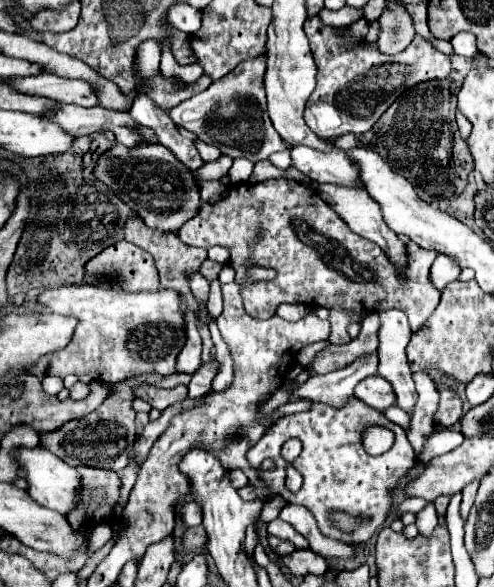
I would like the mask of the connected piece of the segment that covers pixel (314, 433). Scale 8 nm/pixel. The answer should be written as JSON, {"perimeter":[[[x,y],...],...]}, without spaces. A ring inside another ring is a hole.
{"perimeter":[[[352,396],[350,402],[346,402],[342,408],[330,408],[328,404],[314,402],[312,408],[306,412],[300,412],[294,416],[282,416],[278,424],[274,424],[274,428],[270,428],[270,432],[266,432],[266,436],[262,436],[262,440],[258,440],[254,448],[250,448],[246,458],[250,460],[250,466],[254,466],[254,470],[258,472],[262,484],[270,484],[270,492],[274,492],[274,496],[284,498],[288,504],[300,504],[308,508],[314,514],[318,528],[324,536],[346,542],[346,544],[364,544],[378,532],[378,528],[384,524],[392,508],[392,500],[394,500],[392,490],[398,488],[400,480],[416,464],[414,450],[410,448],[410,442],[406,440],[404,430],[398,424],[390,422],[380,410],[370,408],[368,404],[362,404],[362,400],[358,400],[356,396]],[[368,424],[378,424],[394,432],[396,442],[388,452],[380,456],[366,454],[360,442],[360,432]],[[290,438],[298,438],[304,446],[302,454],[292,462],[292,466],[304,478],[304,484],[296,494],[284,488],[288,462],[280,454],[282,444]],[[264,458],[272,458],[276,462],[276,470],[262,472],[260,464]],[[330,510],[344,510],[350,514],[368,514],[370,522],[356,528],[352,534],[344,534],[330,524],[328,520]]]}

